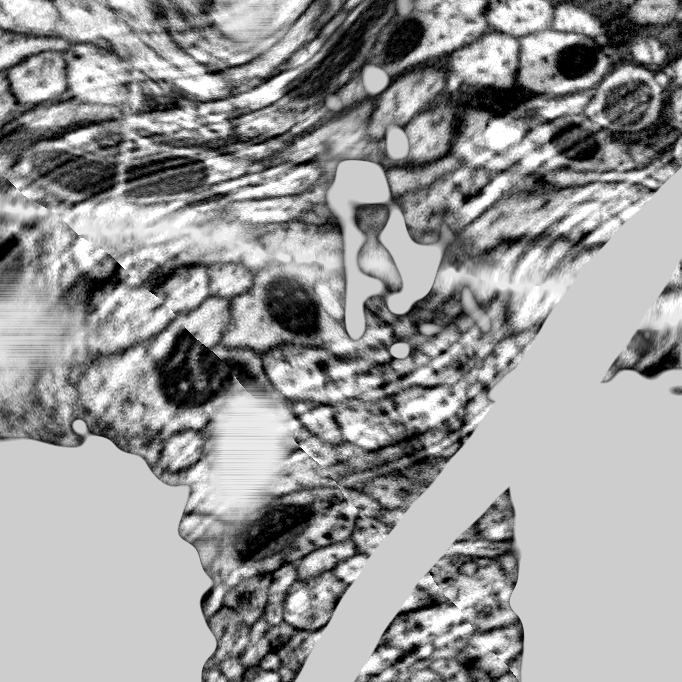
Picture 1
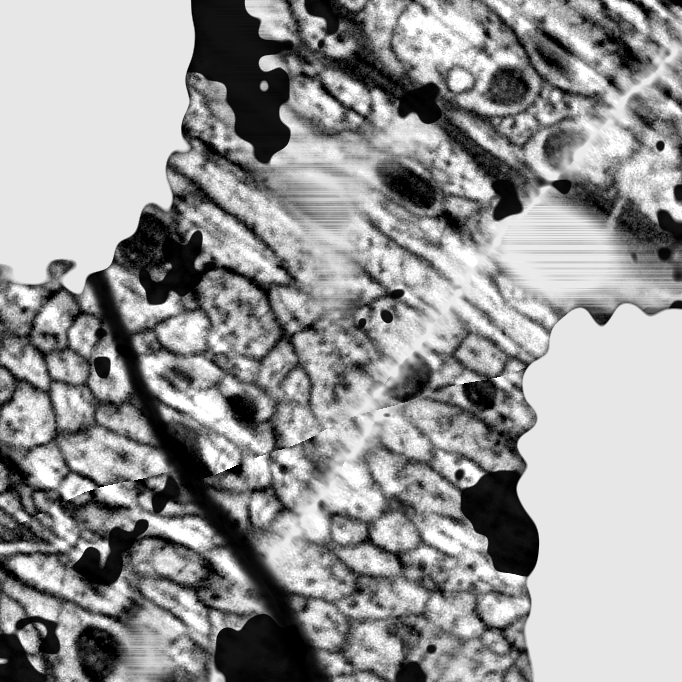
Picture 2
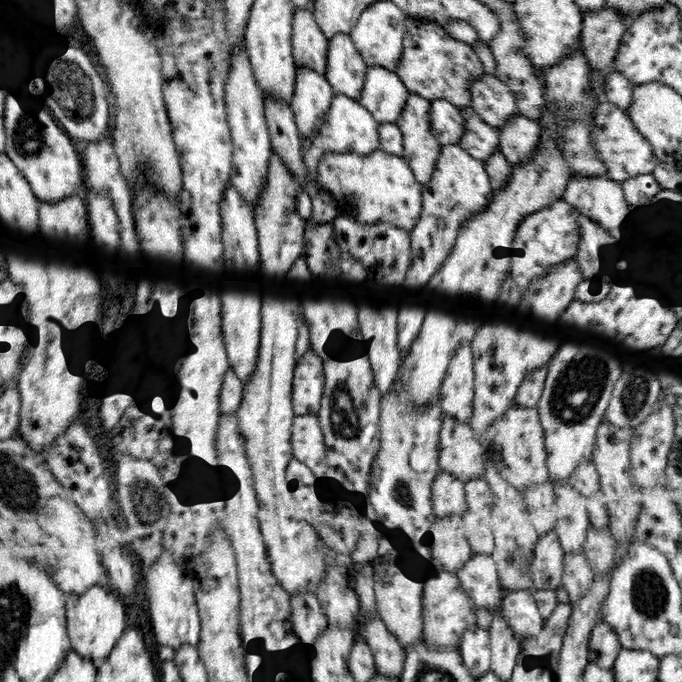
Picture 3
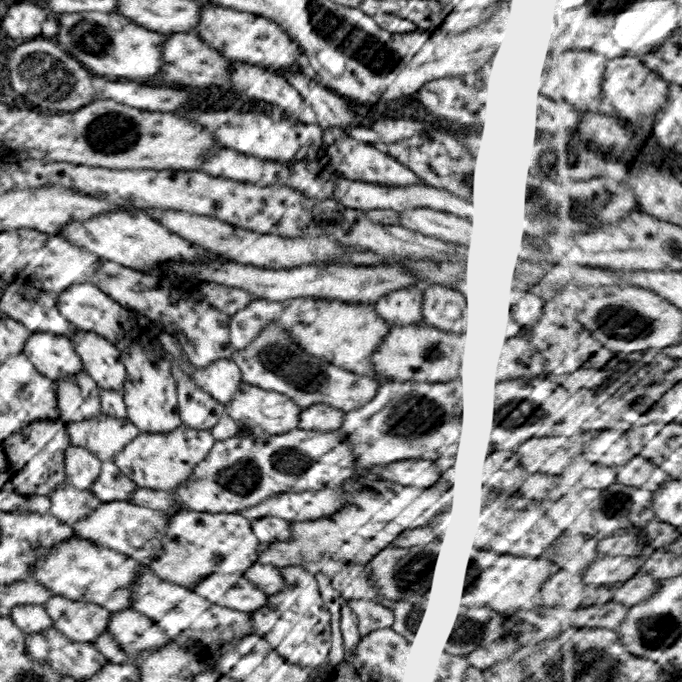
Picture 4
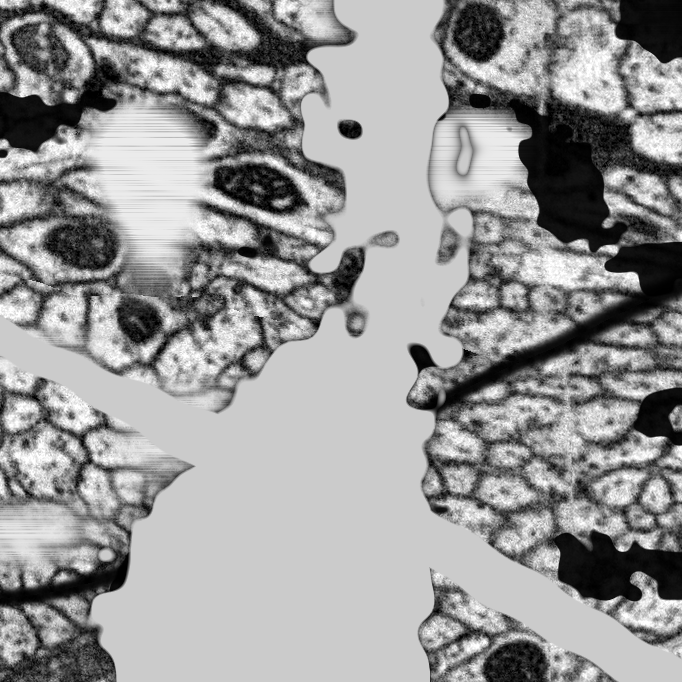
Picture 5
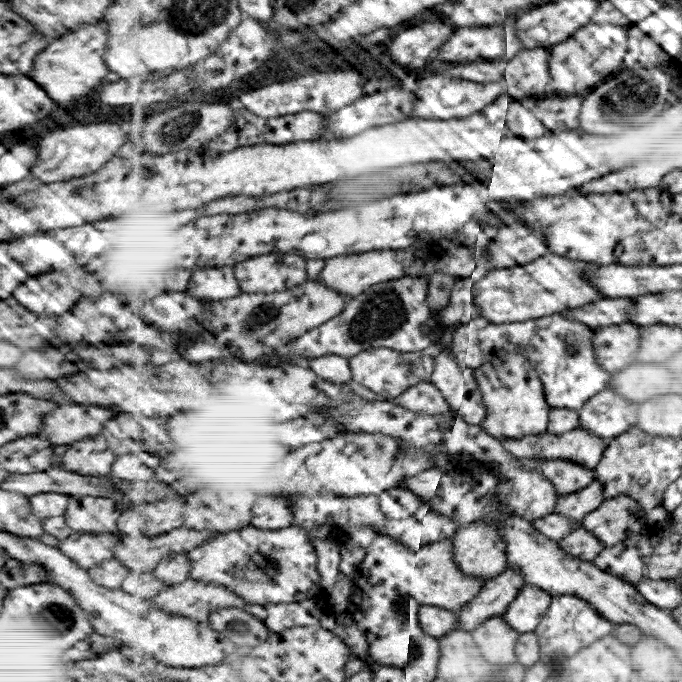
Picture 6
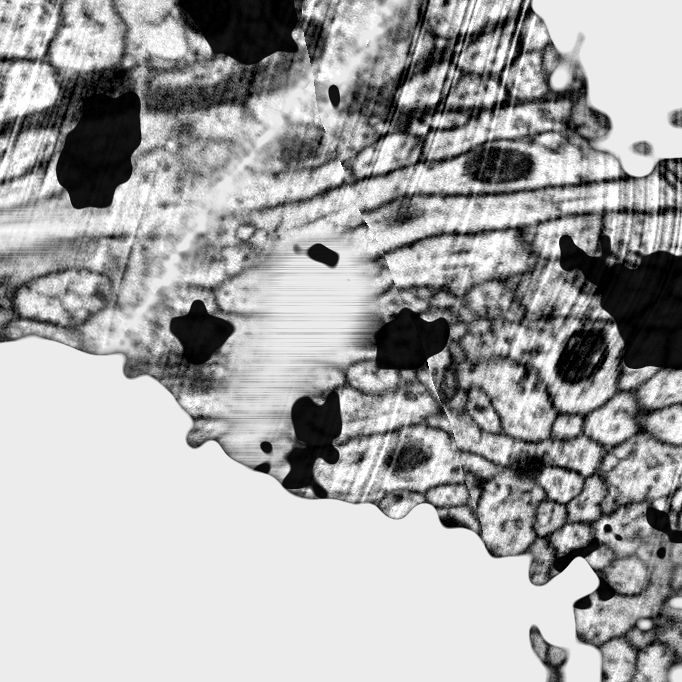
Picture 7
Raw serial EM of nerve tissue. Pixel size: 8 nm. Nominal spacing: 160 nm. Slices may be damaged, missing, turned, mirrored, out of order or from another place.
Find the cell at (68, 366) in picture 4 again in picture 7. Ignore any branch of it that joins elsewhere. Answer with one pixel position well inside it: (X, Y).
(665, 388)

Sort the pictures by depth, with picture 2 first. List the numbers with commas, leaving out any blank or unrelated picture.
2, 5, 7, 6, 3, 4, 1

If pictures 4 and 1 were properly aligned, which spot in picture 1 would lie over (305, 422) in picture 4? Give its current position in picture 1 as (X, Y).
(328, 415)

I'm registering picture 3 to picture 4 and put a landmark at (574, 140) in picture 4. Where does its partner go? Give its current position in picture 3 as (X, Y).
(133, 550)

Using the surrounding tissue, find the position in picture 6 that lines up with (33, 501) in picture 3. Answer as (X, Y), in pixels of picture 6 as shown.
(181, 24)

